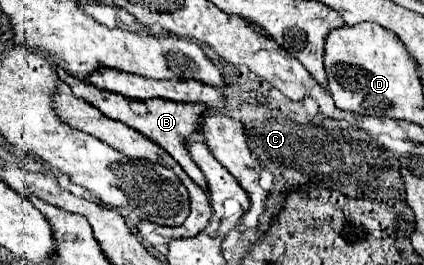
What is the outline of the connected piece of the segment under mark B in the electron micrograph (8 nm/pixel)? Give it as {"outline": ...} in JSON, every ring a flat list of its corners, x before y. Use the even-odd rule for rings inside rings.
{"outline":[[58,68,58,76,62,82,66,82,74,96,86,100,88,104,92,104,94,108,98,108,102,114,106,114,108,118,112,120,118,120,118,122,124,122,126,126,138,130,140,134,148,136,152,142,156,142,158,146,162,146,182,168,184,172,200,186,206,190,206,178,202,176,202,170,190,160,190,156,186,156,186,144,182,144,182,140,186,140,186,136,192,136,192,134,198,134,198,128,202,124,202,116,206,112,210,112,210,108,206,106,200,106,200,104,178,104,178,102,170,102,170,100,162,100,162,98,152,98,148,102,142,102,144,108,140,108,140,102,134,102,132,100,126,100,124,96,118,96,114,92,106,92,106,90,100,90,92,84,86,84,84,80,78,80,70,74,66,74,62,68]]}

